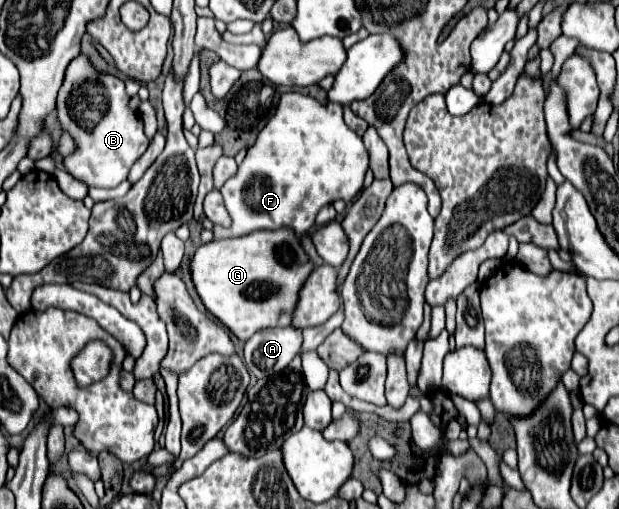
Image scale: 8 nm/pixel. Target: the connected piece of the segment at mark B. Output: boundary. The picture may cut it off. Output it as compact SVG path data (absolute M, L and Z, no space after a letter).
M79 53L65 71L57 95L57 121L61 131L69 133L75 141L73 153L63 157L63 167L85 185L117 187L149 147L149 139L143 133L143 119L139 111L129 107L125 83L115 75L97 71L85 53Z

